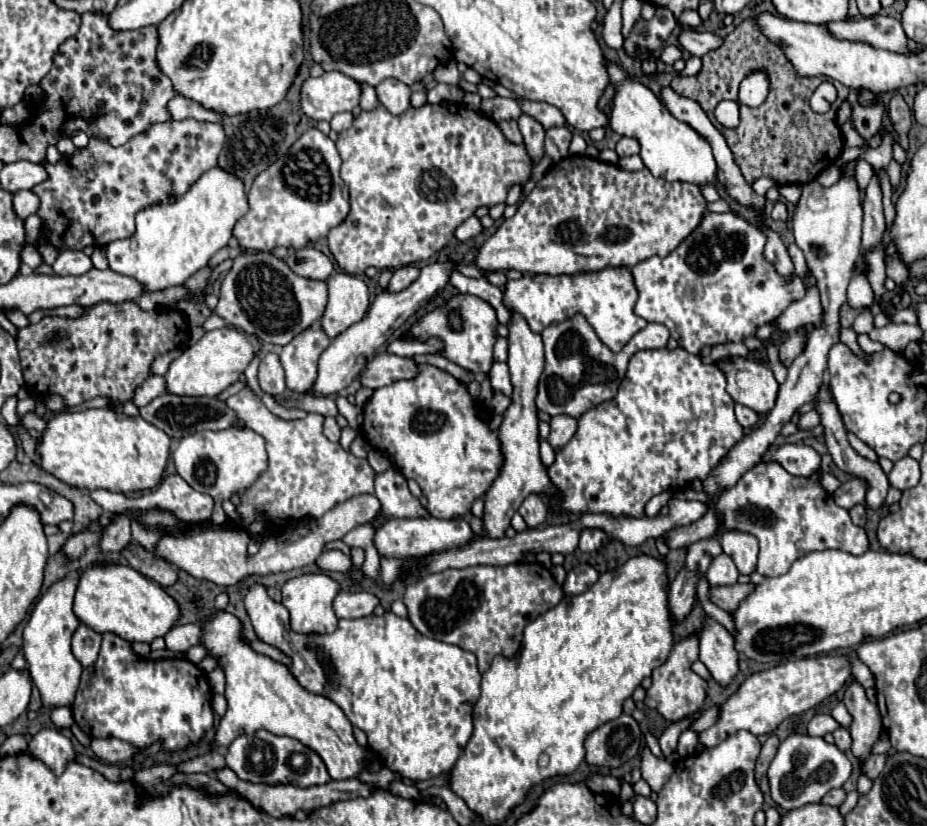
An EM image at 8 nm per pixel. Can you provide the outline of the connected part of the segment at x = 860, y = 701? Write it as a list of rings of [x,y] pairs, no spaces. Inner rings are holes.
[[[858,681],[848,683],[844,691],[844,705],[854,717],[850,725],[850,735],[852,735],[852,753],[862,761],[870,755],[872,745],[878,741],[878,735],[882,731],[882,721],[878,715],[878,705],[870,703],[866,699],[864,687]]]

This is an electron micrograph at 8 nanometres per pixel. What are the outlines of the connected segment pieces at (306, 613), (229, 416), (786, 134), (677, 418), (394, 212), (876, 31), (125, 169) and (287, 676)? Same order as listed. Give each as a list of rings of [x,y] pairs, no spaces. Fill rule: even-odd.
[[[324,573],[302,575],[286,581],[282,587],[282,605],[290,613],[290,627],[294,633],[312,635],[312,633],[332,633],[338,625],[338,619],[332,609],[334,597],[340,593],[340,585]]]
[[[172,393],[160,395],[158,399],[154,399],[152,403],[148,403],[146,407],[142,407],[140,415],[148,423],[156,425],[158,429],[162,429],[166,435],[170,435],[174,439],[182,439],[186,435],[194,435],[194,431],[206,431],[206,429],[220,431],[220,429],[230,427],[234,421],[242,423],[234,415],[234,411],[230,411],[226,407],[226,403],[218,401],[216,397],[180,397],[180,395],[172,395]]]
[[[752,19],[742,21],[732,33],[728,33],[724,43],[718,49],[706,53],[702,61],[704,67],[698,75],[694,77],[678,75],[672,79],[670,87],[682,97],[700,103],[700,107],[706,111],[714,127],[726,137],[728,147],[734,153],[734,159],[744,179],[752,183],[758,177],[770,177],[778,181],[778,185],[788,185],[788,183],[804,185],[814,181],[822,169],[826,169],[838,159],[844,143],[842,143],[840,127],[836,125],[836,109],[840,107],[842,101],[846,101],[850,87],[832,81],[834,87],[838,89],[838,99],[832,103],[828,113],[824,115],[814,113],[808,105],[810,95],[822,81],[830,81],[830,79],[826,77],[806,79],[794,75],[792,63],[782,55],[782,51],[778,51],[778,47],[774,47],[774,43],[766,43],[766,39],[762,39],[762,33],[758,31],[758,27],[754,27]],[[760,69],[764,69],[768,75],[768,83],[770,83],[768,99],[760,107],[740,105],[740,125],[736,129],[722,127],[714,117],[714,107],[724,99],[738,101],[738,87],[742,79],[748,77],[752,71],[760,71]]]
[[[680,347],[674,349],[674,351],[668,351],[668,349],[658,349],[658,351],[638,351],[632,355],[630,359],[630,365],[628,365],[628,373],[626,373],[626,379],[622,381],[622,387],[620,387],[620,393],[612,399],[612,401],[606,401],[598,407],[592,407],[590,411],[586,411],[580,419],[578,419],[578,429],[574,433],[574,437],[570,439],[570,443],[560,449],[556,453],[556,461],[552,467],[548,467],[550,471],[550,479],[554,479],[554,485],[558,487],[560,493],[564,493],[564,501],[558,497],[558,495],[552,495],[550,497],[550,505],[556,507],[556,509],[564,509],[564,511],[570,511],[570,513],[606,513],[610,517],[644,517],[644,505],[658,493],[662,491],[678,491],[678,489],[684,489],[686,485],[690,485],[690,481],[694,479],[706,479],[706,475],[710,473],[712,467],[716,467],[716,463],[726,455],[726,451],[738,443],[738,439],[744,437],[744,429],[740,427],[740,423],[734,419],[734,403],[730,399],[730,395],[726,393],[726,383],[724,383],[724,375],[722,371],[710,363],[710,365],[704,365],[700,361],[700,357],[696,355],[690,355],[686,351],[682,351]]]
[[[378,103],[376,109],[362,111],[354,119],[350,129],[338,133],[336,147],[342,155],[342,181],[348,185],[348,191],[350,191],[350,213],[338,227],[334,227],[328,233],[328,247],[330,247],[330,253],[334,255],[334,259],[338,261],[340,269],[344,269],[350,275],[362,275],[366,271],[366,267],[370,267],[370,265],[374,265],[378,269],[398,269],[398,267],[404,267],[404,265],[410,265],[416,261],[430,259],[434,253],[438,253],[442,247],[446,247],[454,239],[456,227],[462,225],[468,217],[472,217],[478,207],[494,207],[498,203],[504,203],[508,189],[514,183],[524,185],[532,171],[532,161],[526,153],[526,147],[508,143],[506,137],[502,135],[502,131],[496,127],[496,123],[490,117],[486,117],[480,111],[468,109],[464,103],[440,103],[440,105],[426,103],[418,109],[414,109],[414,107],[406,109],[402,115],[392,115],[382,103]]]
[[[874,15],[874,17],[862,17],[858,19],[850,19],[850,21],[834,21],[828,23],[830,31],[834,31],[834,35],[838,35],[838,39],[862,39],[866,43],[870,43],[872,47],[878,49],[888,49],[888,51],[908,51],[906,47],[906,33],[902,29],[900,19],[894,17],[884,17],[884,15]]]
[[[184,119],[152,123],[148,131],[138,133],[126,145],[112,147],[106,139],[90,135],[90,141],[82,149],[74,149],[72,157],[62,155],[56,165],[42,161],[46,167],[46,181],[34,185],[30,191],[38,195],[40,207],[36,215],[42,217],[42,227],[48,233],[48,241],[58,251],[82,251],[84,247],[106,247],[110,241],[126,239],[134,235],[134,215],[146,207],[160,203],[174,203],[174,199],[186,193],[202,173],[216,167],[218,155],[224,147],[226,133],[220,123]]]
[[[214,611],[210,617],[200,621],[200,629],[202,629],[202,647],[208,649],[208,655],[214,657],[218,661],[218,667],[224,671],[226,677],[226,701],[228,701],[228,711],[222,717],[218,731],[216,731],[216,739],[214,745],[216,747],[228,747],[236,737],[240,735],[252,735],[254,731],[266,729],[274,735],[286,735],[286,737],[294,737],[300,743],[304,743],[306,747],[310,747],[312,751],[316,751],[322,761],[328,767],[328,773],[332,779],[350,779],[356,777],[364,767],[366,761],[370,761],[370,753],[366,749],[362,749],[354,735],[352,735],[352,725],[346,719],[344,711],[328,697],[318,695],[318,693],[310,693],[308,689],[304,689],[296,677],[290,673],[290,669],[262,653],[256,653],[248,641],[244,641],[242,635],[242,621],[238,617],[234,617],[228,611]]]

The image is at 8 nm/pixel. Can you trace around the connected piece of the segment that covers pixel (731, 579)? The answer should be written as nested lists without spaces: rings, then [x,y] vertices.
[[[720,553],[718,557],[712,559],[712,563],[706,571],[706,579],[712,587],[732,585],[738,581],[738,569],[734,567],[734,561],[726,553]]]

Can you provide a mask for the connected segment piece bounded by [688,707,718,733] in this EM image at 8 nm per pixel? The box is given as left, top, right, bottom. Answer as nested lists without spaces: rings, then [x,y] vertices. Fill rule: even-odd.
[[[712,707],[712,709],[708,709],[708,711],[704,711],[696,721],[692,721],[690,725],[688,725],[688,729],[690,731],[704,731],[706,727],[710,727],[712,723],[714,723],[714,719],[718,719],[718,707]]]

